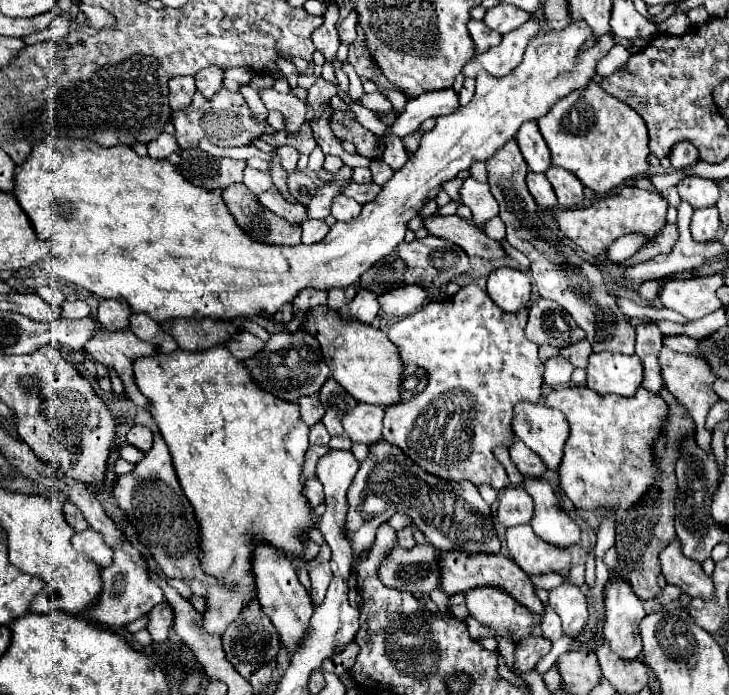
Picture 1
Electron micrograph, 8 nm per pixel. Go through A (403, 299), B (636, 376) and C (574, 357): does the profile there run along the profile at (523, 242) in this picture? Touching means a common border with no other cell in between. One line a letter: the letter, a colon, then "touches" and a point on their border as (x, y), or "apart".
A: apart
B: touches (614, 352)
C: touches (589, 344)

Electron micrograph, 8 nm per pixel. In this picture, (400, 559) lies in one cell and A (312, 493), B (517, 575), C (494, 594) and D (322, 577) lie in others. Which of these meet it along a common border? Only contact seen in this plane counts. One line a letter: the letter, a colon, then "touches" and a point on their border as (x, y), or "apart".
A: apart
B: touches (439, 569)
C: apart
D: apart

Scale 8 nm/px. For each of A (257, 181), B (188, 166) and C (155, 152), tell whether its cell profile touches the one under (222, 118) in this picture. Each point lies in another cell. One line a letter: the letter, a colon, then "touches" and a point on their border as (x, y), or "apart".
A: apart
B: touches (189, 148)
C: touches (177, 141)

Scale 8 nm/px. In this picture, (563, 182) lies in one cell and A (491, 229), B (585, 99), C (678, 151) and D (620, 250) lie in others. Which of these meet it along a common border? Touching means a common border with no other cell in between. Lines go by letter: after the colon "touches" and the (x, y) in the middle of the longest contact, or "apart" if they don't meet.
A: apart
B: touches (571, 172)
C: apart
D: apart

